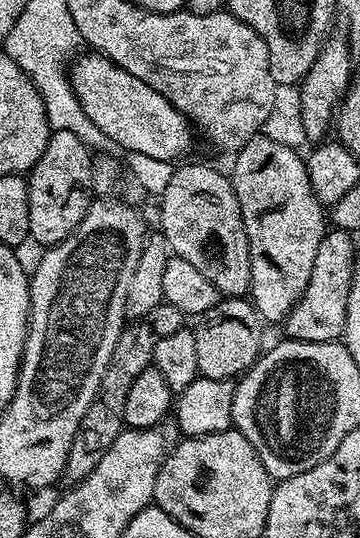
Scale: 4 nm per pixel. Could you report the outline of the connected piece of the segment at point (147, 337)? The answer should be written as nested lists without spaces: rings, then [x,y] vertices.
[[[134,321],[123,326],[120,337],[116,341],[116,349],[112,349],[108,369],[104,369],[100,389],[96,393],[92,405],[88,405],[88,413],[84,413],[76,437],[68,449],[68,457],[62,470],[62,479],[65,482],[68,481],[67,484],[73,485],[84,481],[84,477],[88,477],[88,473],[92,473],[92,469],[96,469],[96,465],[103,459],[104,453],[108,453],[112,441],[116,441],[116,437],[126,427],[124,401],[128,397],[128,392],[132,390],[136,377],[140,377],[140,373],[144,373],[144,369],[153,364],[155,338],[149,322]]]

